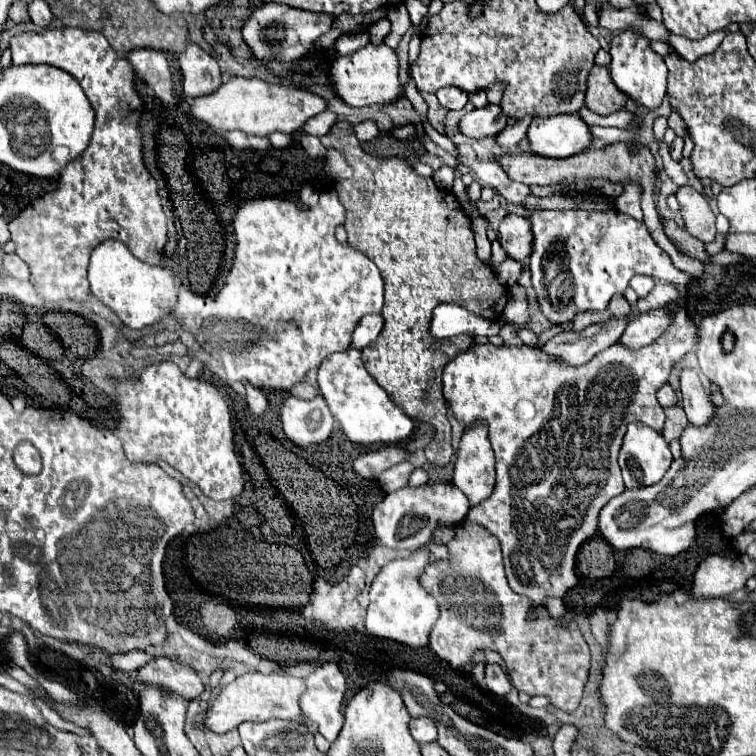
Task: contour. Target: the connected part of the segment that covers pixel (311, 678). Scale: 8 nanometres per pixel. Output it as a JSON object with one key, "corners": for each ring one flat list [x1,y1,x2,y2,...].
{"corners":[[328,662,322,666,316,666,308,676,306,676,306,690,300,696,300,710,306,722,314,726,316,732,320,732,328,742,334,742,342,724,344,724,344,712,342,712,342,700,346,694,346,676,338,668,338,664]]}

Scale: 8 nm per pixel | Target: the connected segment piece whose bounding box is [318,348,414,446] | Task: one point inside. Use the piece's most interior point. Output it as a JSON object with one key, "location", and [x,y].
{"location":[367,416]}

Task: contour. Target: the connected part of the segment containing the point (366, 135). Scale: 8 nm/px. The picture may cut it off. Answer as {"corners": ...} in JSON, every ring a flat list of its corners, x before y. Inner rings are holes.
{"corners":[[364,120,364,122,360,122,360,124,354,126,354,132,356,132,356,138,360,142,368,142,368,140,372,140,372,138,378,136,378,126,372,120]]}

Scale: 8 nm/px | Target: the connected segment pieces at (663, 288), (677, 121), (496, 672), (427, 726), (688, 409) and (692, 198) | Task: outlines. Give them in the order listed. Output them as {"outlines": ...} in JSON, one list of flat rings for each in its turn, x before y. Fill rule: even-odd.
{"outlines":[[[656,284,654,290,646,298,638,300,638,312,646,312,652,306,660,306,660,304,666,304,668,300,678,300,678,298,680,298,680,292,674,286,670,286,670,284]],[[672,112,672,114,670,114,670,118,668,118,668,126,676,132,676,136,680,136,680,138,688,136,686,124,684,124,684,120,678,116,678,112]],[[488,664,488,666,486,666,486,680,484,680,484,686,486,686,490,692,498,694,498,696,508,694,510,688,512,688,508,676,504,674,504,670,502,670,498,664]],[[414,718,410,722,410,734,420,744,436,742,436,726,434,726,434,722,430,718]],[[684,368,680,372,680,392,682,392,682,408,692,424,706,424,712,418,714,406,708,400,708,394,702,390,700,378,694,370]],[[692,186,678,188,676,198,680,202,680,214,686,230,702,242,712,242,716,236,716,228,714,228,714,214,706,198]]]}

